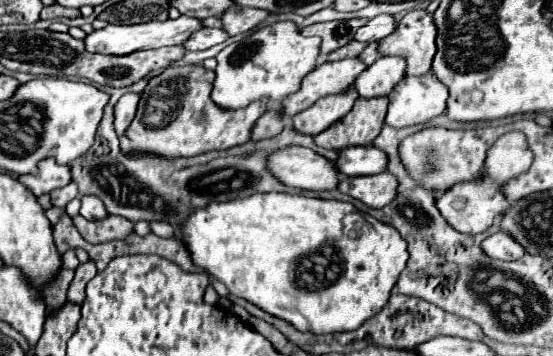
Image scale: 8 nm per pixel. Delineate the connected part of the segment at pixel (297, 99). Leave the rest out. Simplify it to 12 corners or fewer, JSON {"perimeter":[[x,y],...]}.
{"perimeter":[[360,58],[324,62],[282,102],[284,116],[320,96],[348,92],[364,70]]}

